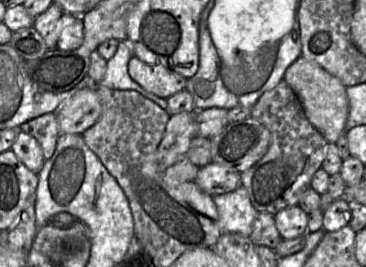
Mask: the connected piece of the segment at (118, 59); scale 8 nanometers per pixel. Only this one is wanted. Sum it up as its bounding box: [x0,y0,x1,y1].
[98,40,168,111]

